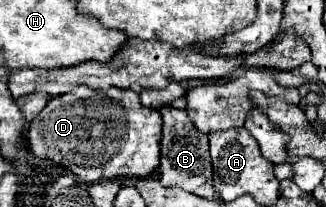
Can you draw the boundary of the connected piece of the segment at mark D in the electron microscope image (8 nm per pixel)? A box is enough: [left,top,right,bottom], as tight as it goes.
[26,86,160,182]

